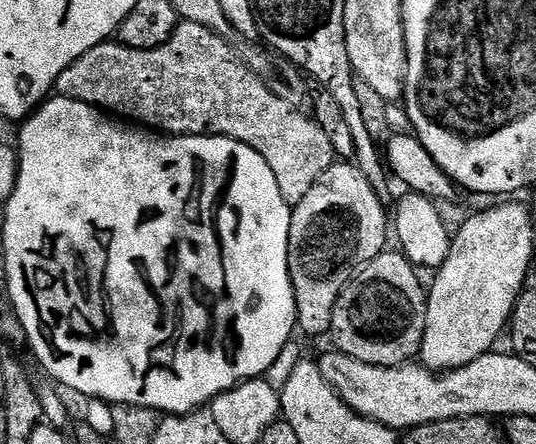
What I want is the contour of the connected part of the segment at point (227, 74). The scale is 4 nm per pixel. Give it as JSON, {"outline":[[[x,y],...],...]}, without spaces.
{"outline":[[[184,20],[180,22],[179,27],[174,31],[173,37],[169,39],[163,46],[154,47],[151,50],[137,50],[132,47],[125,46],[117,41],[108,41],[99,46],[95,46],[85,53],[76,63],[69,65],[61,73],[61,77],[57,77],[55,82],[55,91],[64,99],[81,100],[93,107],[98,107],[100,110],[115,114],[120,118],[129,120],[136,124],[143,124],[155,131],[163,132],[164,134],[172,135],[225,135],[231,139],[239,140],[257,153],[261,153],[266,161],[266,164],[273,170],[273,175],[277,177],[277,185],[281,191],[281,195],[286,203],[294,207],[299,204],[301,199],[305,197],[309,190],[316,182],[324,175],[325,172],[336,162],[337,156],[335,150],[329,142],[329,137],[325,135],[325,131],[316,125],[313,119],[307,118],[299,112],[299,109],[294,105],[287,103],[277,97],[268,87],[261,81],[256,74],[248,69],[246,62],[233,51],[232,47],[224,36],[217,35],[203,25],[197,25],[196,22]]]}

